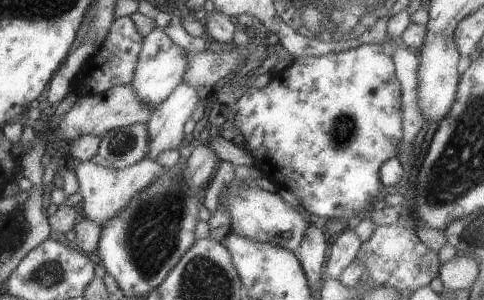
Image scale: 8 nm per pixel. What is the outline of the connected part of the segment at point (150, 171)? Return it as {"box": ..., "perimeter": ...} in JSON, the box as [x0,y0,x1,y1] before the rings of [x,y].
{"box":[63,154,165,226],"perimeter":[[[68,154],[65,155],[63,164],[74,171],[78,178],[78,192],[82,195],[82,201],[79,205],[81,215],[84,219],[101,226],[113,217],[118,216],[140,192],[150,187],[165,172],[164,166],[148,158],[144,158],[123,170],[102,167],[92,160],[77,160]]]}

